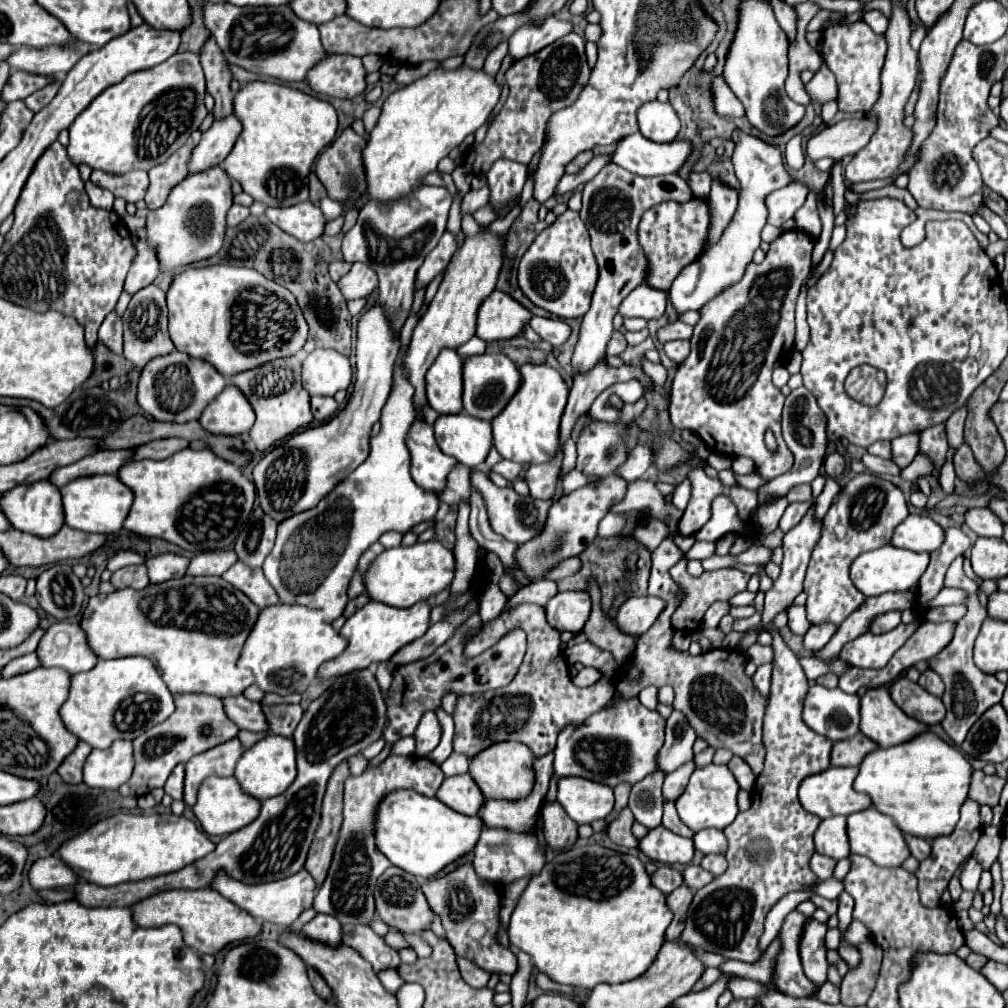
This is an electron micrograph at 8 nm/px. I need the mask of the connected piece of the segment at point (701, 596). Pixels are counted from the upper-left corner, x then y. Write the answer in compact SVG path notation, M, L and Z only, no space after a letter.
M682 557L672 569L670 569L670 575L676 583L682 585L682 589L686 591L686 599L682 601L682 605L674 611L672 615L672 627L676 631L682 631L682 633L694 633L698 627L700 627L700 621L702 621L702 615L706 613L706 609L716 603L716 601L730 601L736 593L744 591L746 585L748 585L748 579L750 575L736 569L736 567L726 567L726 569L716 569L716 571L704 571L700 577L692 577L688 571L686 571L686 565L688 565L688 559Z

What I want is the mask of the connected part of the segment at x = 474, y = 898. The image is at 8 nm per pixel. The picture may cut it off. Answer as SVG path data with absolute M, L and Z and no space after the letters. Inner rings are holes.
M464 863L456 871L448 873L448 875L442 875L442 877L436 877L430 883L424 883L422 891L424 891L432 911L442 917L442 925L446 929L446 939L450 941L450 945L454 947L458 957L474 961L480 969L484 969L488 973L508 973L508 975L512 975L516 971L514 953L496 943L498 913L500 913L500 891L490 883L478 881L470 863ZM476 923L486 927L486 933L480 939L470 935L470 929Z

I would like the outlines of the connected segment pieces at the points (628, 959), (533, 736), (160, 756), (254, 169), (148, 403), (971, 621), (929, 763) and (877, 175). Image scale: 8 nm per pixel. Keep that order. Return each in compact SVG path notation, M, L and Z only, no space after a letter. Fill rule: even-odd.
M590 843L590 845L574 845L572 849L566 849L566 851L556 853L554 859L548 861L542 867L542 871L536 873L530 879L528 887L522 891L522 895L520 895L514 911L512 911L510 925L508 925L508 937L510 937L510 943L512 945L516 945L518 949L522 949L524 953L530 955L534 967L540 973L548 975L550 981L560 983L560 985L576 985L576 987L582 987L582 989L592 989L598 983L624 983L624 981L630 981L634 977L642 975L652 965L652 961L656 959L658 949L664 943L664 931L670 925L670 921L672 921L672 913L666 907L666 895L650 883L650 875L646 873L644 863L638 857L612 851L612 849L608 849L604 845L598 845L598 843Z
M518 605L510 613L504 613L496 621L490 621L490 625L464 647L464 655L466 657L480 655L484 649L490 649L492 645L498 643L498 639L502 639L506 633L510 633L510 629L522 629L528 635L528 651L526 651L526 657L520 665L520 671L512 679L512 683L502 687L502 689L478 693L478 695L462 695L456 699L456 707L454 707L454 723L456 723L454 753L476 757L478 753L482 753L484 749L488 749L494 743L520 741L520 743L528 745L536 757L542 757L542 755L554 751L556 737L566 725L580 725L582 721L586 721L586 717L600 711L610 701L610 697L614 693L614 681L612 681L612 677L606 677L606 675L602 679L598 679L594 685L584 687L584 689L576 687L570 681L566 659L564 659L564 653L560 651L560 633L546 621L546 613L538 605Z
M182 693L174 695L176 711L170 719L166 719L160 725L154 725L154 729L146 729L146 733L138 735L134 745L134 773L132 777L118 789L122 797L142 797L148 791L156 787L164 787L168 775L178 763L186 763L192 755L198 755L206 749L212 749L224 741L230 739L230 725L232 725L232 737L238 735L238 727L230 723L222 709L220 697L210 697L202 693Z
M250 81L234 95L234 117L238 117L242 123L242 133L238 135L230 155L220 163L220 169L224 169L232 181L238 181L254 201L260 201L266 207L290 207L308 201L308 175L312 171L312 163L336 137L338 119L334 107L328 101L316 99L286 85Z
M174 351L164 357L152 359L140 375L138 381L138 405L144 413L156 421L174 421L186 423L200 419L206 405L226 387L224 375L220 375L210 363L194 359L186 353ZM172 377L172 379L170 379Z
M956 557L956 561L950 565L948 573L946 573L946 587L960 587L964 591L970 593L970 599L966 603L968 607L968 613L964 615L964 619L958 621L956 625L956 633L954 633L954 639L952 643L942 649L934 659L930 659L930 667L942 677L944 685L946 685L946 691L942 695L942 701L946 705L946 717L942 721L942 727L944 731L950 735L950 739L956 743L956 745L962 745L962 741L966 739L966 733L968 729L976 723L976 719L990 707L990 705L996 705L1000 703L1002 699L1002 693L1004 693L1004 683L1000 683L994 675L986 675L982 673L974 661L972 661L972 647L974 647L974 639L980 631L980 625L982 621L986 619L986 609L980 607L978 603L978 597L976 597L976 589L978 585L966 577L964 569L962 569L962 563L964 563L964 557Z
M928 731L908 743L876 749L866 755L854 781L854 789L870 795L874 807L884 815L890 815L902 833L934 839L954 831L960 807L968 799L970 781L972 765L966 755Z
M894 3L892 5L892 17L890 25L886 31L886 41L888 41L888 53L886 53L886 63L882 69L882 91L870 113L866 117L876 119L876 131L870 137L868 145L862 147L852 161L846 165L846 181L862 183L862 181L872 181L872 179L886 179L892 175L898 175L898 169L902 167L902 161L906 159L906 153L910 151L912 145L912 127L904 125L904 107L910 99L910 93L916 83L916 63L918 63L918 53L910 47L910 17L908 13Z

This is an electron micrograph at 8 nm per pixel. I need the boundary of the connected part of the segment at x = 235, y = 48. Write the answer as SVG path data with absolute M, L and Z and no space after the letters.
M204 3L204 23L228 63L244 67L258 75L278 77L282 81L304 81L306 71L322 57L318 27L302 21L288 5L282 7L238 7L230 3Z

